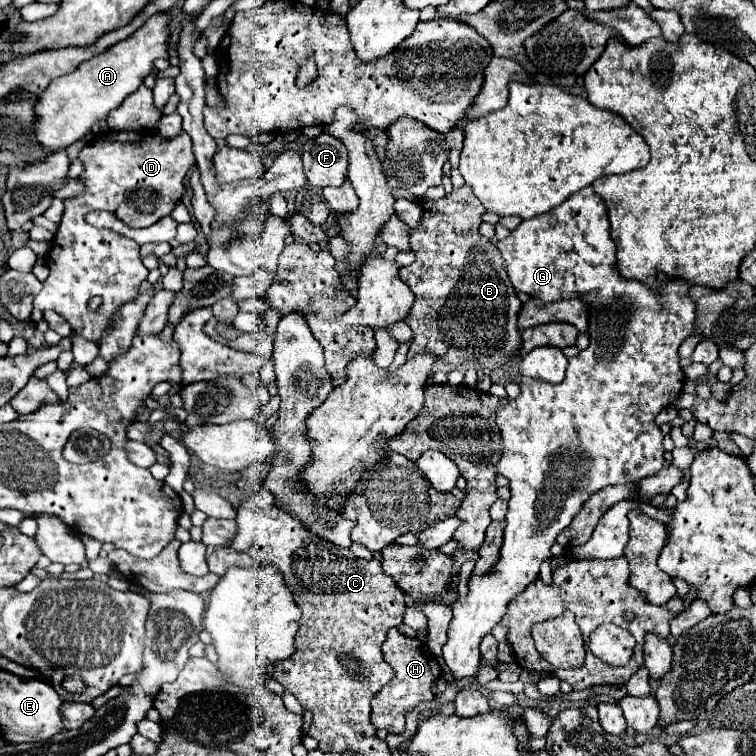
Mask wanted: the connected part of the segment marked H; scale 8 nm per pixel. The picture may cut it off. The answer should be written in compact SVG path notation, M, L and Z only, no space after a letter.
M397 627L389 629L385 643L381 645L381 653L383 653L383 659L393 667L395 675L389 681L389 685L385 685L381 689L381 693L377 693L377 697L373 697L371 721L373 721L375 729L385 729L389 733L403 733L405 715L411 713L417 703L433 699L433 685L441 677L441 669L439 669L435 655L425 645L425 641L421 641L417 637L411 639L411 637L403 635Z

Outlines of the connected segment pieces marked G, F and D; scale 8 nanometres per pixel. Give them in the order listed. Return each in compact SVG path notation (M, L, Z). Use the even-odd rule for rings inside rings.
M585 187L577 193L573 193L571 197L567 197L557 209L551 209L549 213L541 215L541 217L533 217L523 221L515 231L511 231L511 235L503 241L495 243L501 257L505 259L507 265L507 273L509 273L509 281L513 283L515 291L527 293L529 297L539 297L541 301L553 303L557 299L571 299L571 297L585 297L585 301L593 301L593 309L589 309L589 347L579 351L577 357L569 359L569 369L567 369L567 377L559 383L559 385L547 385L539 379L529 379L523 377L521 379L521 395L517 399L507 399L505 405L499 407L497 411L497 427L499 427L499 435L503 441L503 453L501 459L497 461L497 473L501 473L503 477L509 479L511 485L511 501L509 501L509 511L507 511L507 525L503 531L503 545L501 545L501 553L499 553L499 561L497 565L493 565L493 569L489 573L477 575L473 573L473 577L469 579L469 593L465 597L457 597L451 605L453 609L453 619L449 623L449 631L447 637L449 641L443 647L443 659L447 663L447 667L451 669L451 673L455 675L455 679L461 677L473 677L477 673L477 665L479 665L479 643L481 639L503 619L505 609L509 605L509 601L513 601L515 595L519 595L529 583L533 583L539 577L539 565L551 557L551 545L555 543L555 537L573 521L573 517L581 511L583 503L589 499L589 495L593 495L595 491L603 489L605 485L617 485L617 483L637 483L643 477L655 475L661 471L663 467L663 433L661 429L655 425L655 417L659 415L659 411L665 405L671 405L683 391L683 383L685 383L685 375L679 367L679 355L677 349L683 343L685 337L693 335L693 321L695 321L695 305L693 301L689 301L687 291L689 291L689 283L685 281L673 281L673 279L663 279L659 281L661 287L659 289L651 289L647 285L641 285L639 281L627 281L623 277L619 277L617 267L615 267L615 243L609 235L609 219L607 219L607 211L605 205L601 203L601 197L597 197L597 193L593 191L593 187Z
M321 133L313 141L305 143L301 161L313 187L337 187L347 179L347 147L329 133Z
M109 131L85 145L79 157L83 163L81 181L85 183L85 191L77 197L63 199L65 213L47 257L51 273L35 297L35 307L59 313L77 335L101 345L107 321L117 315L119 307L139 297L139 285L147 279L149 271L141 261L135 241L87 225L85 215L89 211L109 211L129 227L149 227L157 223L185 197L185 175L195 165L195 157L185 131L173 139L163 139L155 133ZM93 295L103 297L105 303L99 313L87 309L87 301Z

